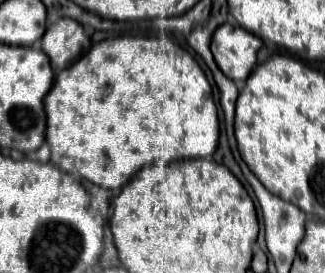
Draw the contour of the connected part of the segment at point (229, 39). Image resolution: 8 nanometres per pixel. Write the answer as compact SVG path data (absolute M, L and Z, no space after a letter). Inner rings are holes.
M223 23L211 39L211 53L219 69L235 83L245 81L257 63L257 51L263 41L239 25Z

